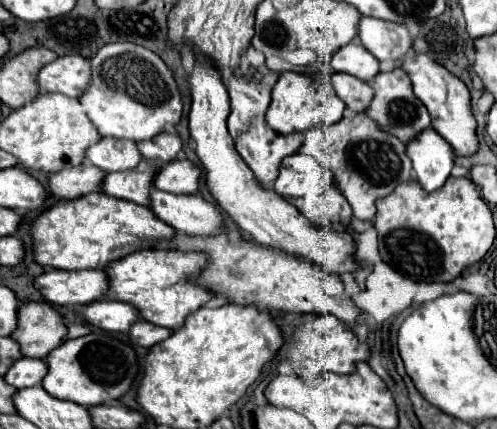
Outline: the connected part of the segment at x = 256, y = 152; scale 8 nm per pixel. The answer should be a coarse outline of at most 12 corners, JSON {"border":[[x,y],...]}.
{"border":[[229,76],[227,128],[255,178],[267,186],[301,132],[265,122],[271,88]]}

